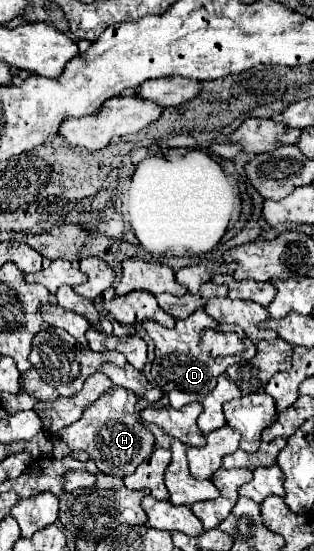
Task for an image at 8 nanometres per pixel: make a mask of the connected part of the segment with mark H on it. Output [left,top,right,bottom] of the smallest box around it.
[52,386,154,476]

